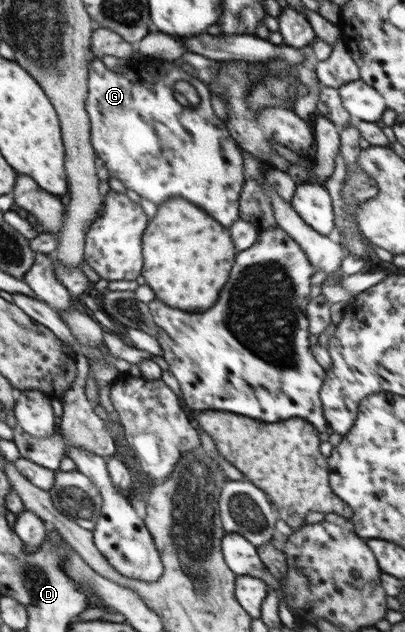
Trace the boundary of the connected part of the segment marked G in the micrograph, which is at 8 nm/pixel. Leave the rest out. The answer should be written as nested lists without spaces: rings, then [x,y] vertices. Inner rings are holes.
[[[146,56],[144,62],[133,62],[127,72],[109,70],[100,58],[94,58],[88,71],[88,96],[85,109],[90,119],[90,140],[99,159],[110,177],[123,183],[126,189],[155,205],[161,205],[169,197],[179,197],[191,201],[209,213],[223,227],[233,225],[240,219],[240,193],[247,180],[243,169],[243,155],[238,143],[231,137],[226,124],[211,108],[209,88],[199,78],[191,76],[173,61],[162,61]],[[186,81],[195,85],[201,93],[201,105],[191,109],[183,107],[173,97],[173,85]]]

